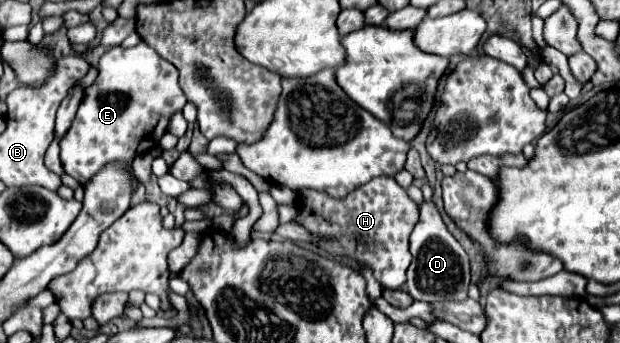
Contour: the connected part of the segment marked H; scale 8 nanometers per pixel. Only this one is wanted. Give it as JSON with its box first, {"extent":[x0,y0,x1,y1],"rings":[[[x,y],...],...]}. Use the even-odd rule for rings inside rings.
{"extent":[293,176,419,290],"rings":[[[379,176],[363,188],[355,188],[343,200],[335,200],[325,192],[297,192],[299,214],[293,222],[301,224],[309,234],[319,236],[317,246],[333,256],[345,256],[357,264],[371,268],[375,280],[383,288],[397,290],[405,282],[405,272],[411,264],[409,236],[419,220],[419,206],[409,198],[407,190],[401,188],[395,178]],[[365,248],[365,250],[361,250]]]}

